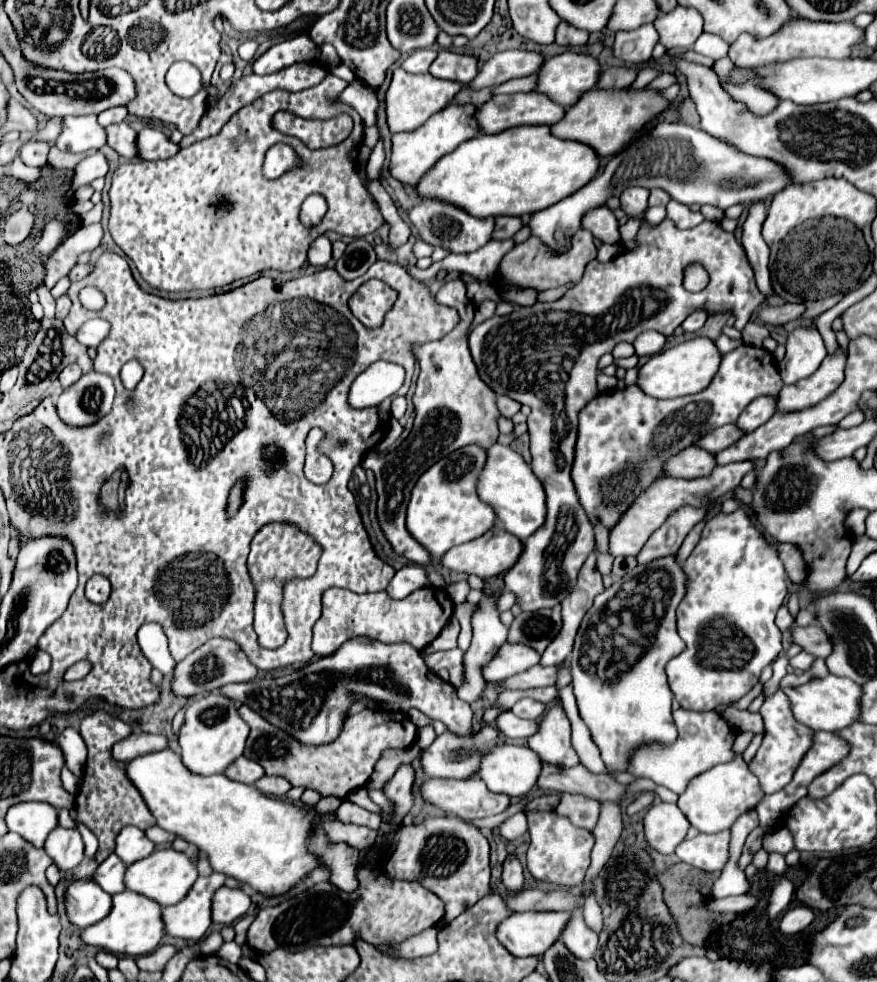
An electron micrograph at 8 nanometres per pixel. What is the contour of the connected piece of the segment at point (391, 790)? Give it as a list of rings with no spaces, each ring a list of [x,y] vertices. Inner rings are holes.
[[[407,763],[397,769],[393,779],[387,783],[383,793],[395,803],[395,823],[401,827],[403,817],[413,805],[413,783],[415,783],[415,769]]]

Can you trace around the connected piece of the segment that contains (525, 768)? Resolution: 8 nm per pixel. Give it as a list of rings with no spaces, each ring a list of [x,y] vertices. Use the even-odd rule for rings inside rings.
[[[505,743],[483,755],[481,779],[495,793],[523,797],[537,785],[541,767],[541,759],[535,751]]]

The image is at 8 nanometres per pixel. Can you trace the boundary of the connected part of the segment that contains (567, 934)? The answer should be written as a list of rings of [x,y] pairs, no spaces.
[[[581,909],[571,911],[571,925],[563,931],[561,941],[577,959],[591,959],[597,949],[597,935],[585,925]]]

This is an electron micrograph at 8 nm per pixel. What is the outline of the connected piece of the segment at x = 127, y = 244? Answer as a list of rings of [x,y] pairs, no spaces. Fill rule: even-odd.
[[[327,73],[327,77],[317,83],[315,87],[303,91],[283,91],[275,89],[265,93],[263,97],[255,99],[253,103],[245,105],[235,113],[227,125],[213,137],[197,141],[187,149],[181,149],[175,157],[165,161],[131,161],[119,165],[113,173],[113,183],[109,189],[111,195],[111,219],[109,219],[109,233],[113,241],[123,249],[123,253],[135,263],[141,277],[155,289],[161,291],[189,291],[189,289],[209,289],[227,285],[235,279],[261,273],[267,269],[279,271],[295,271],[307,261],[309,245],[323,233],[335,231],[345,237],[365,237],[375,233],[385,221],[377,209],[377,203],[369,195],[367,187],[359,177],[359,165],[351,157],[353,149],[359,149],[363,143],[363,121],[355,113],[355,109],[347,109],[345,105],[331,105],[327,97],[335,97],[335,93],[343,91],[347,81]],[[287,109],[299,117],[307,119],[331,119],[341,113],[347,113],[355,127],[351,135],[337,147],[311,151],[295,137],[287,137],[271,127],[271,117],[279,111]],[[275,143],[289,143],[297,155],[303,159],[303,167],[281,175],[279,179],[265,179],[263,177],[263,161],[265,153]],[[309,195],[323,195],[327,201],[327,213],[323,221],[313,227],[305,229],[299,223],[299,207]]]

